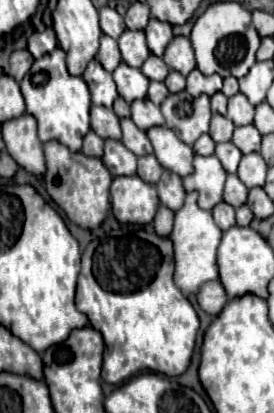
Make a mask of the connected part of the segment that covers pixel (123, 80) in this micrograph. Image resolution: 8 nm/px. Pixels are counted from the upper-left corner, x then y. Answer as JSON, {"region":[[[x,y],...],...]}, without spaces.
{"region":[[[120,62],[120,66],[114,70],[114,82],[118,86],[118,94],[128,104],[132,104],[134,100],[146,98],[148,86],[150,86],[150,80],[138,68],[130,68],[124,62]]]}

